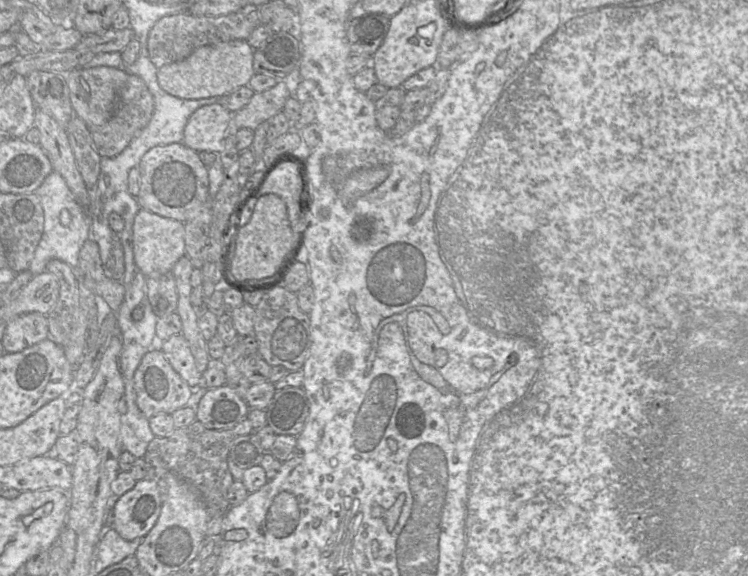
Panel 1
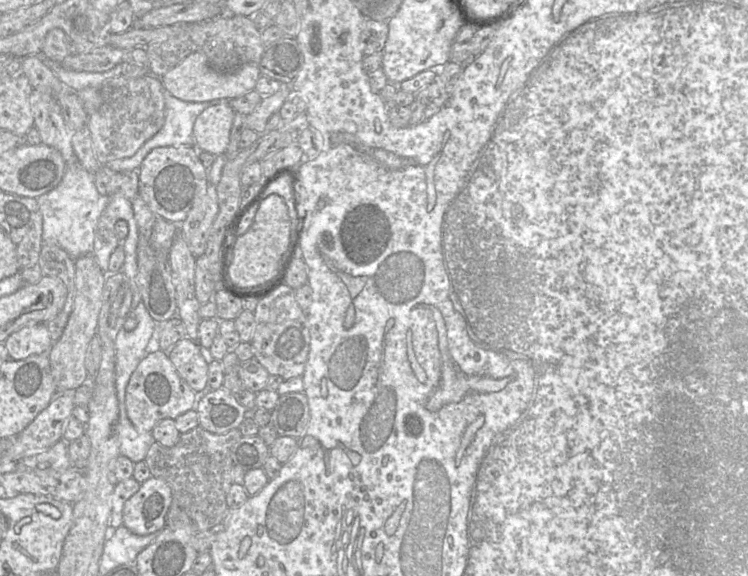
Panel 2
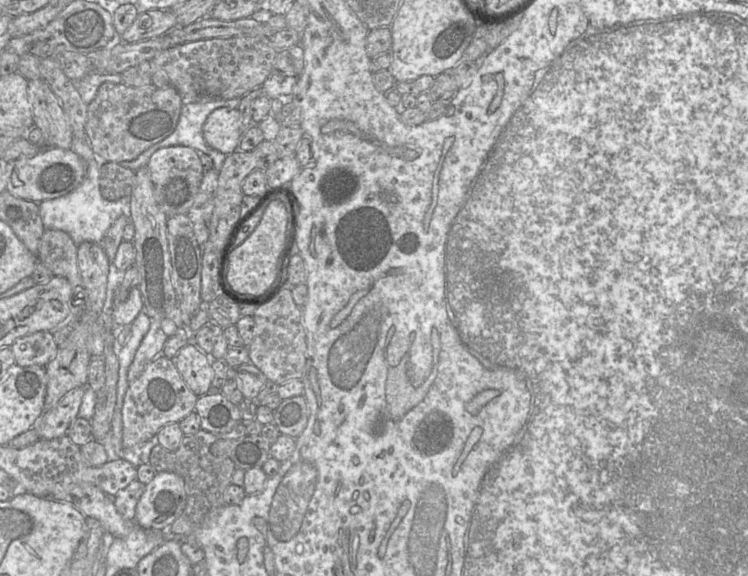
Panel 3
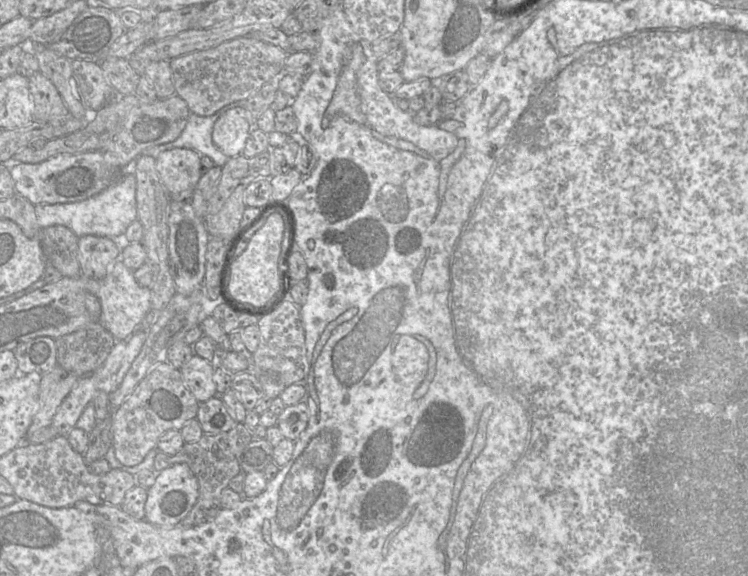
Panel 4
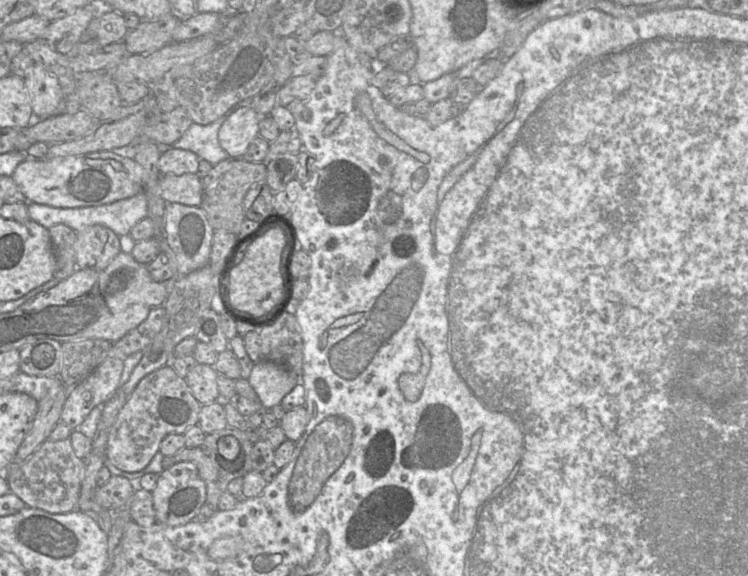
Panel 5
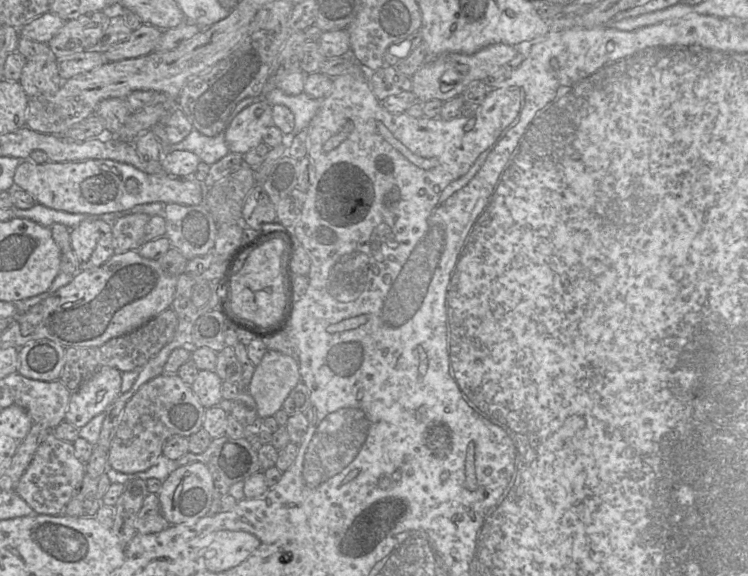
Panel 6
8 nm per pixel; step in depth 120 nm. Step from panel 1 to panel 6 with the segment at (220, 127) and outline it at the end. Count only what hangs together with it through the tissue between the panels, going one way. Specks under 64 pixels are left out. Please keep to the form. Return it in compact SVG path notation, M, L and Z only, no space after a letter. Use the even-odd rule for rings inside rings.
M261 98L244 108L225 129L230 152L241 155L258 146L272 125L272 105Z

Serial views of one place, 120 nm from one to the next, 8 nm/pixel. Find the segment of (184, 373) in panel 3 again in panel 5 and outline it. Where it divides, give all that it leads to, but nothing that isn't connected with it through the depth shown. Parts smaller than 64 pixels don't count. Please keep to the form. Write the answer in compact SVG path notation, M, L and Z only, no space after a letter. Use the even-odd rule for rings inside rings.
M197 363L185 377L190 391L201 405L214 402L219 396L217 376L213 366Z

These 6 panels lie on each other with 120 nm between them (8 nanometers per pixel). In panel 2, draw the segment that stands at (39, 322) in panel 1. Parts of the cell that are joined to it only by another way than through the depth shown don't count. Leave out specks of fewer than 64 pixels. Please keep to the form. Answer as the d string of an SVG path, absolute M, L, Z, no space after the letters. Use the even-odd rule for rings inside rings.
M46 323L24 326L13 332L4 342L12 360L23 360L31 355L47 353L52 344Z

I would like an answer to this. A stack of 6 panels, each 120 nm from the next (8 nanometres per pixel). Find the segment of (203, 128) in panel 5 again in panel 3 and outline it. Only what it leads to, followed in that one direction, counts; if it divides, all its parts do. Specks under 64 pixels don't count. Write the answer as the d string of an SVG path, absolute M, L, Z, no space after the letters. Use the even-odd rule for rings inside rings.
M241 98L204 100L193 103L184 103L180 117L173 133L164 140L152 145L131 161L119 162L123 167L137 171L147 166L150 157L157 150L169 146L186 146L196 151L204 152L211 157L213 168L216 172L221 170L226 155L211 148L203 137L203 125L208 115L221 107L237 108Z

